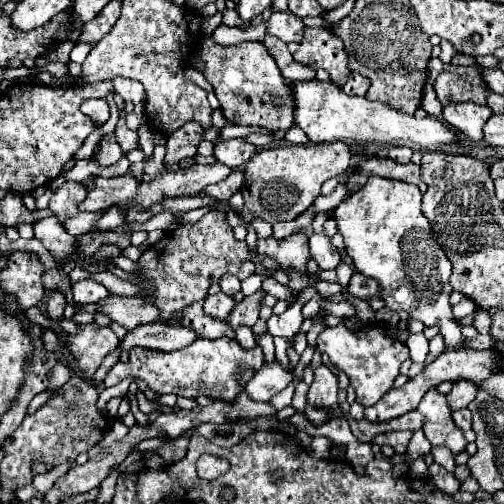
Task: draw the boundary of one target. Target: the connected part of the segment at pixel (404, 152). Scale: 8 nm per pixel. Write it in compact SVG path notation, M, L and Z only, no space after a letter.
M392 146L388 150L388 157L400 162L400 164L408 164L412 158L412 150L404 148L404 146Z

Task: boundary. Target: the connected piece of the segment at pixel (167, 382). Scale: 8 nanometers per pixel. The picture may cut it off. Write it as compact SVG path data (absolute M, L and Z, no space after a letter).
M198 338L194 344L190 344L186 350L172 350L172 352L160 352L160 350L142 350L134 348L130 350L128 362L118 362L106 376L104 386L114 386L124 378L140 378L146 382L146 386L156 394L176 394L184 398L224 398L234 400L240 394L240 384L234 378L234 372L242 368L254 368L260 370L264 364L264 354L260 346L254 346L250 350L244 350L236 340L218 338L218 340L206 340Z

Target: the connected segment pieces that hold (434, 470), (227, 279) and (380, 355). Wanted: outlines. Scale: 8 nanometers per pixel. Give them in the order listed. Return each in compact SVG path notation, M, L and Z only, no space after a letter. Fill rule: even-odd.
M432 464L430 466L430 480L434 480L434 484L442 492L448 492L448 494L456 494L460 490L460 484L462 484L452 472L444 470L440 464Z
M224 274L220 278L220 286L222 286L222 292L226 292L228 296L234 296L236 292L240 292L240 280L234 278L232 274Z
M342 324L336 328L326 328L318 336L316 346L320 352L330 356L336 368L346 372L346 376L350 378L350 386L356 390L356 402L360 402L362 406L374 406L392 388L400 364L410 358L406 344L392 340L382 328L376 326L358 332L346 330Z

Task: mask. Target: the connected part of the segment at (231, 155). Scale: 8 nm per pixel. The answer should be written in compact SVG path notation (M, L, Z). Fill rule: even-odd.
M232 138L232 140L222 140L220 144L216 144L214 148L214 156L220 164L236 170L242 164L246 164L252 154L256 152L256 146L246 142L244 138Z

